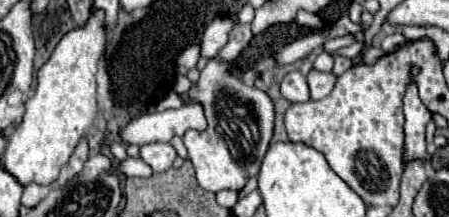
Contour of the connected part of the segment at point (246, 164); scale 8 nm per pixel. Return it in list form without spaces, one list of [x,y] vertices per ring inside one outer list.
[[[238,23],[230,33],[228,45],[208,61],[208,65],[200,73],[198,83],[194,83],[194,87],[182,95],[186,101],[202,103],[208,119],[206,131],[188,131],[182,137],[188,149],[188,157],[194,165],[198,185],[204,191],[242,191],[246,181],[258,175],[260,161],[264,159],[264,153],[272,139],[274,105],[270,97],[260,89],[246,87],[240,79],[228,73],[228,63],[240,55],[240,51],[250,43],[252,37],[254,33],[250,25]]]

